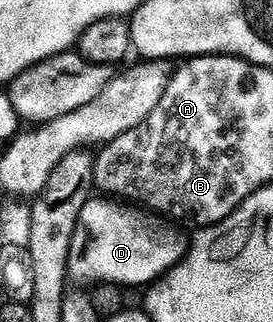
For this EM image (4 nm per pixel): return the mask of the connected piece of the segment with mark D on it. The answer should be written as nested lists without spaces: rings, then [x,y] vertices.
[[[90,198],[79,214],[77,229],[70,244],[68,279],[72,283],[74,280],[73,284],[77,286],[87,286],[85,284],[93,284],[96,280],[101,284],[152,285],[162,279],[176,264],[180,264],[189,251],[187,236],[177,228],[180,227],[136,206],[126,206],[109,198]]]

